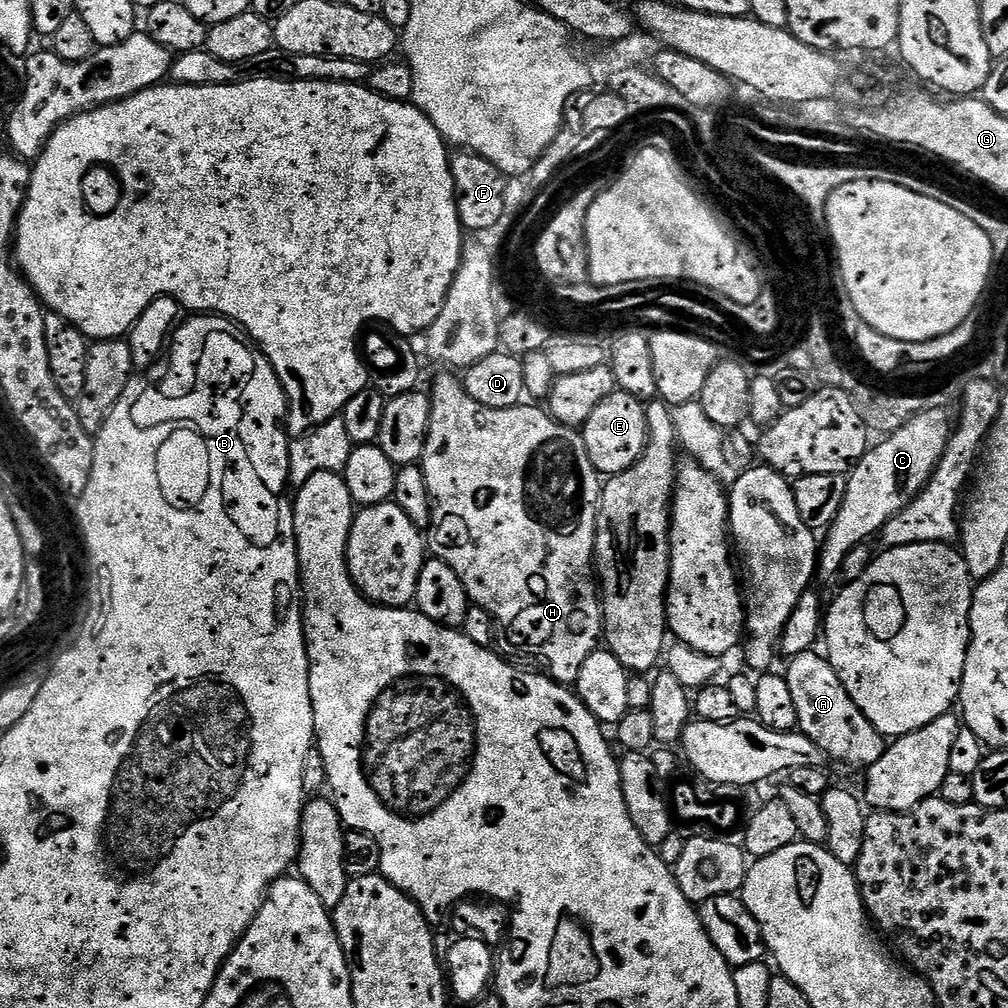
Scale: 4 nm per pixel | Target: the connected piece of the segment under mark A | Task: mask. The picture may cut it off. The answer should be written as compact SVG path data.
M816 650L803 652L787 661L786 679L794 698L794 710L798 710L798 731L823 750L829 761L837 760L840 764L866 770L882 758L886 738L870 723L866 714L858 710L854 698L846 694L846 686L842 686L831 664L818 653Z

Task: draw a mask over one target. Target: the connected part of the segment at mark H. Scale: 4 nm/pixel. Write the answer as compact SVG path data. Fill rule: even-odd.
M444 370L441 373L436 385L430 388L432 409L422 461L426 486L432 499L432 526L426 536L427 547L435 559L446 562L446 566L450 566L450 570L454 570L454 574L462 578L462 586L466 586L468 599L475 607L485 608L499 627L501 624L502 627L509 628L518 639L525 640L530 647L537 648L544 655L549 668L547 671L553 680L565 686L575 685L582 662L598 648L604 631L604 609L598 591L598 580L594 575L596 523L600 513L602 477L590 462L590 454L586 454L583 435L577 429L559 424L543 407L533 406L528 402L521 402L506 410L482 406L482 402L474 402L474 398L466 394L463 383L457 377L455 380L451 371Z

